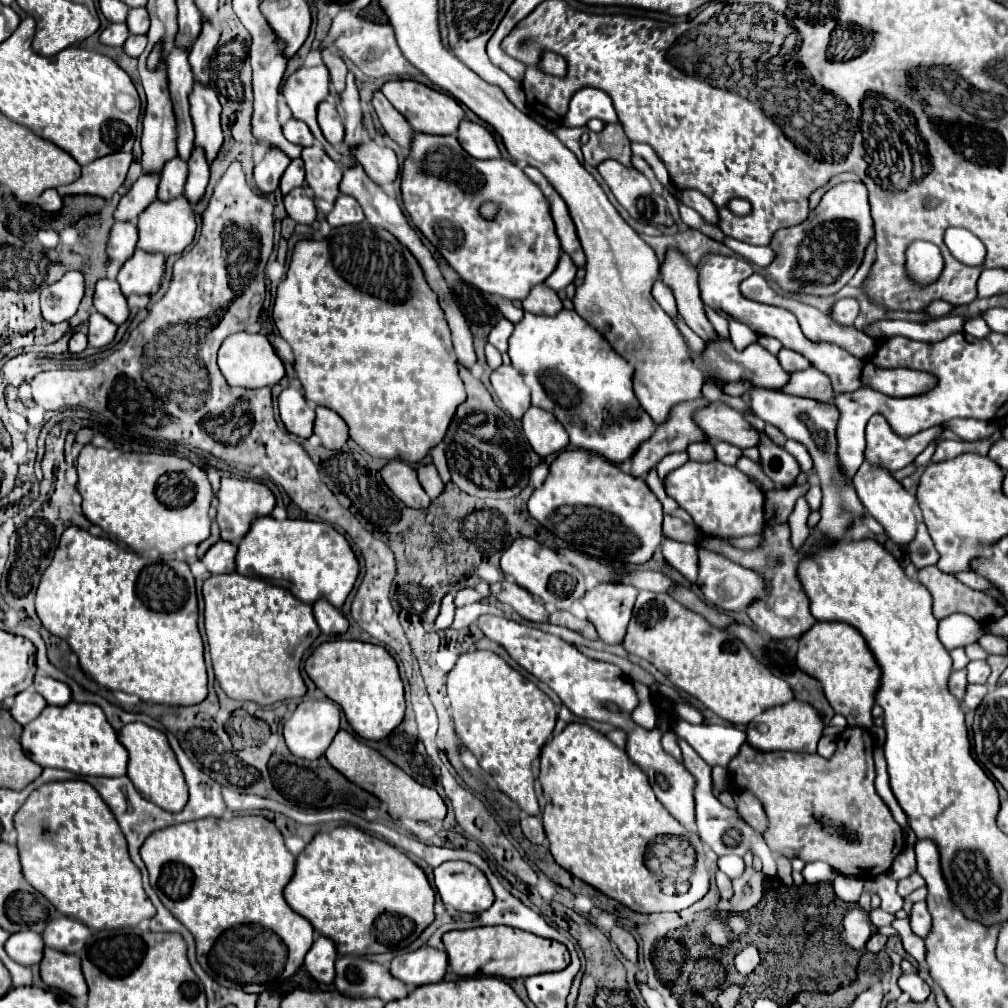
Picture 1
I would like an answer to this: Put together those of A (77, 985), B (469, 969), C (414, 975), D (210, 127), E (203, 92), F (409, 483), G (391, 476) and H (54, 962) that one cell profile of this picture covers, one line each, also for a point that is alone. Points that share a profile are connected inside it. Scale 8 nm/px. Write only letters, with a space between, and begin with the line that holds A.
A H
B
C
D E
F G

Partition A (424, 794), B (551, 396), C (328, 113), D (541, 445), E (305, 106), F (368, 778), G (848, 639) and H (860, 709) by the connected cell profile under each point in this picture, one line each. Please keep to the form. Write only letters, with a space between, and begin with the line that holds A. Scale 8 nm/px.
A F
B
C
D
E
G H

